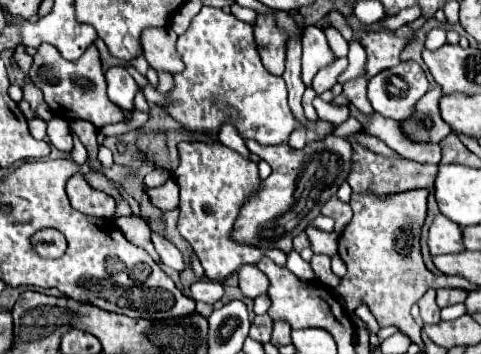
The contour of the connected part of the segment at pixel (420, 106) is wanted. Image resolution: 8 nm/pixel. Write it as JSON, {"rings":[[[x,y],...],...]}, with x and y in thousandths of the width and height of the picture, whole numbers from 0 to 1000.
{"rings":[[[904,246],[888,257],[871,291],[863,297],[863,325],[834,347],[838,370],[859,393],[859,398],[896,398],[913,404],[938,376],[938,359],[917,336],[913,325],[913,280],[917,280],[917,246]]]}

